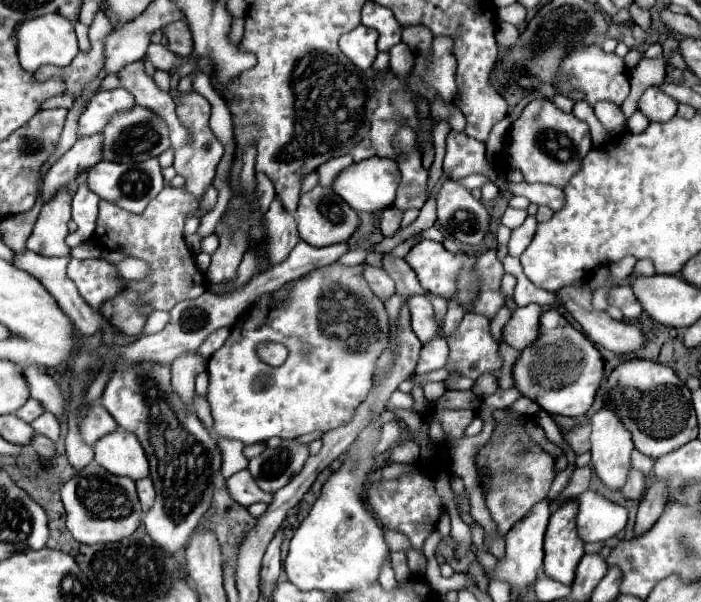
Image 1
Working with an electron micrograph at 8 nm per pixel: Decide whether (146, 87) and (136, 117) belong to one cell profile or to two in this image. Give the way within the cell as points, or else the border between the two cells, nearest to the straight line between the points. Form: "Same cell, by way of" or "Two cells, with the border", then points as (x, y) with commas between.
Two cells, with the border (135, 104), (149, 108), (149, 111), (155, 112), (158, 116), (161, 116), (161, 119), (165, 120), (165, 123), (168, 123), (172, 149)

